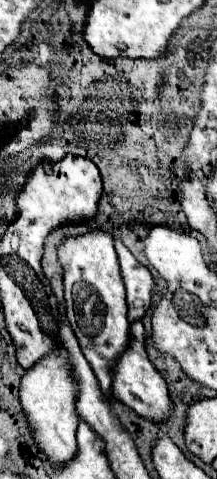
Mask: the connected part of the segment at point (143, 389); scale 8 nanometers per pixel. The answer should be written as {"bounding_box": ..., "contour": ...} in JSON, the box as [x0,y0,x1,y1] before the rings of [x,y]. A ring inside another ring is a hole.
{"bounding_box":[114,322,172,424],"contour":[[[136,322],[130,326],[130,348],[126,350],[126,354],[122,354],[118,358],[118,364],[114,366],[114,398],[124,402],[128,408],[132,408],[136,414],[140,414],[142,418],[160,424],[166,422],[168,418],[172,418],[172,398],[168,394],[168,384],[166,378],[156,370],[156,366],[150,362],[148,354],[146,354],[146,332],[142,322]]]}

